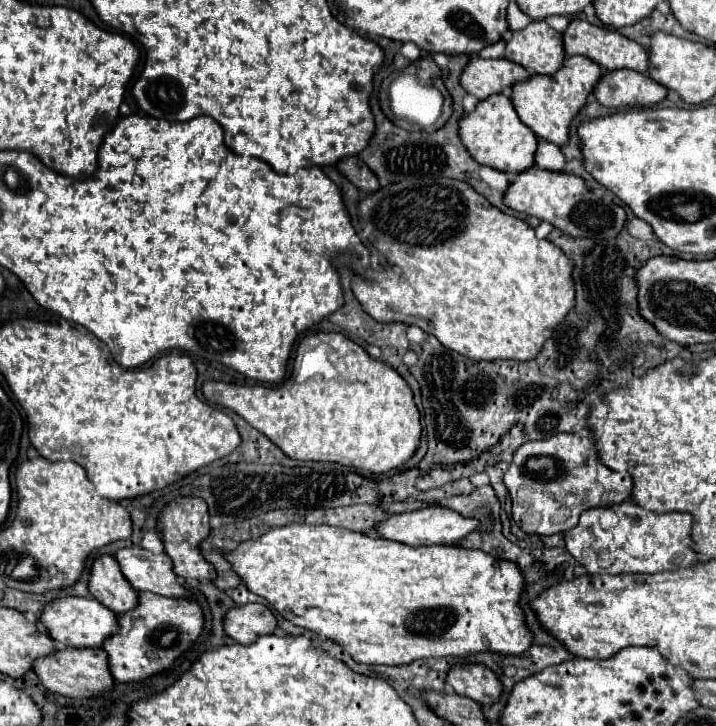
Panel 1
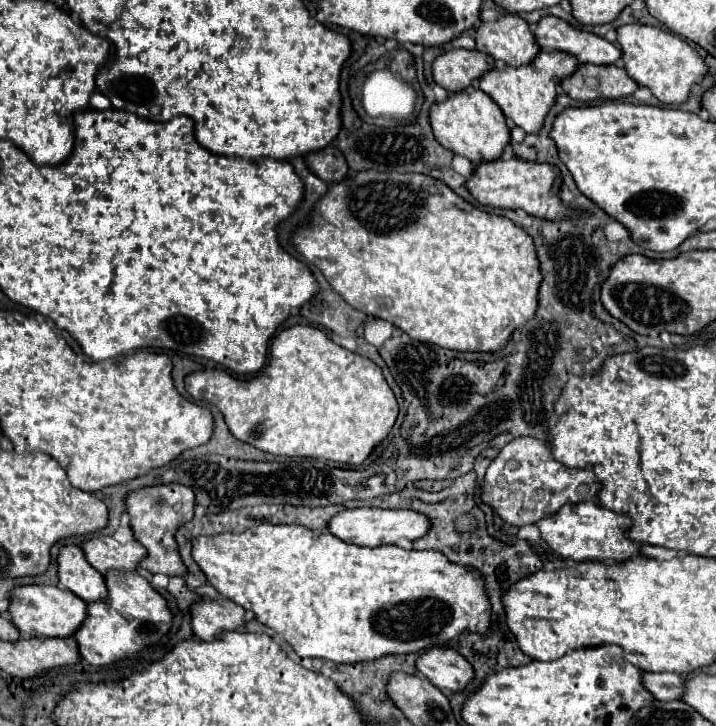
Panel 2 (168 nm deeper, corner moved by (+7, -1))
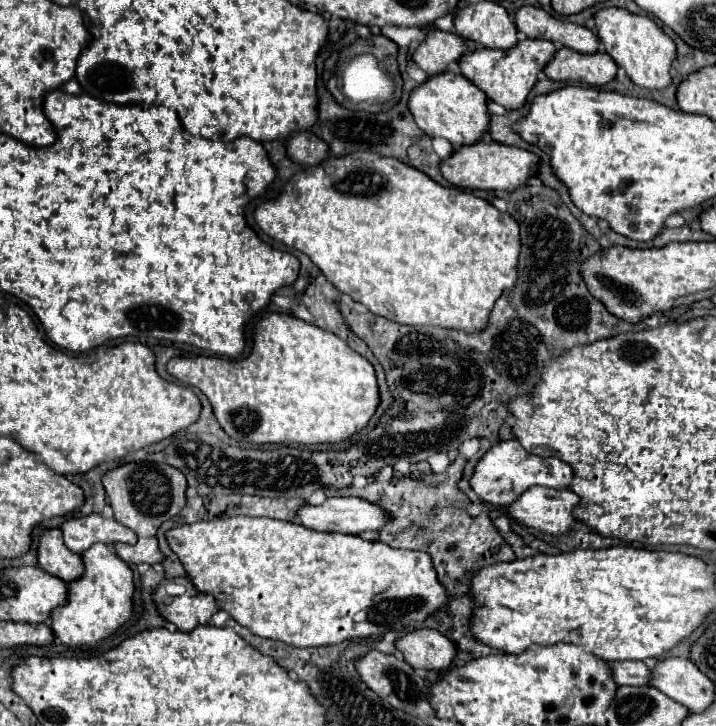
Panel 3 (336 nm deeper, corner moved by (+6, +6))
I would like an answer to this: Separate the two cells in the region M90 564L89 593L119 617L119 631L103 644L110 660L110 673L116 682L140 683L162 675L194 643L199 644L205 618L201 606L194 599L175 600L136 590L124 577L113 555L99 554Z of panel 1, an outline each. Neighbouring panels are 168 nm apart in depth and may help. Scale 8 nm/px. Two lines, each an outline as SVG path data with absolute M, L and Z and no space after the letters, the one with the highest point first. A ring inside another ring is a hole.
M99 554L90 562L89 593L108 610L125 614L139 605L139 592L131 587L114 556Z
M140 591L138 600L136 608L118 615L119 631L103 644L110 660L110 673L118 683L140 683L162 675L194 643L199 644L201 633L204 632L203 610L194 599L175 600Z

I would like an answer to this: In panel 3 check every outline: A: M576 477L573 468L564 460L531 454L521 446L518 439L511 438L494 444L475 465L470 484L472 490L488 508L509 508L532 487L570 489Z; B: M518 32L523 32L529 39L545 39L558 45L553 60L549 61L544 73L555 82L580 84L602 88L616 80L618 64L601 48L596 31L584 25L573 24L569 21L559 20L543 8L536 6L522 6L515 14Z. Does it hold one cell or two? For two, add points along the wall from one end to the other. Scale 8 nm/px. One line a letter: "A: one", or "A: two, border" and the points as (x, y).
A: one
B: two, border (559, 48), (566, 46), (582, 53), (592, 53), (601, 48)

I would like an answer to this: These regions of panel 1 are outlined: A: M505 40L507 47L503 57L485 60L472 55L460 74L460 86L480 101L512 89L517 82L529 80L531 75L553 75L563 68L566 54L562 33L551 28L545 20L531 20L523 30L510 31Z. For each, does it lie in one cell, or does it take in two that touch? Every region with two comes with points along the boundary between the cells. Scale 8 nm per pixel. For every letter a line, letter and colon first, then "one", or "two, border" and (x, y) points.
A: two, border (503, 56), (522, 65), (532, 74)

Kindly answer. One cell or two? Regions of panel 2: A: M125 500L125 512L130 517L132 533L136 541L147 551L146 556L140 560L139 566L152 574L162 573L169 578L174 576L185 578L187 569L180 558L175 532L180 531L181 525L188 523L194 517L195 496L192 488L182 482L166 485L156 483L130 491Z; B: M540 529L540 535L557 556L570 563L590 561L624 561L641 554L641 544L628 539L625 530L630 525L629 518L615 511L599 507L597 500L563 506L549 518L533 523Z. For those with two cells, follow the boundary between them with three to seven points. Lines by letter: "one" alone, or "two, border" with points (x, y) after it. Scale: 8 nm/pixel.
A: one
B: one

